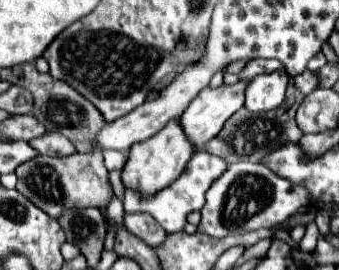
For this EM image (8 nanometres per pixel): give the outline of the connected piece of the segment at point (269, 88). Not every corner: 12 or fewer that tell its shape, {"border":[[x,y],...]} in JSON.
{"border":[[285,71],[255,77],[247,87],[249,111],[277,109],[285,99]]}

